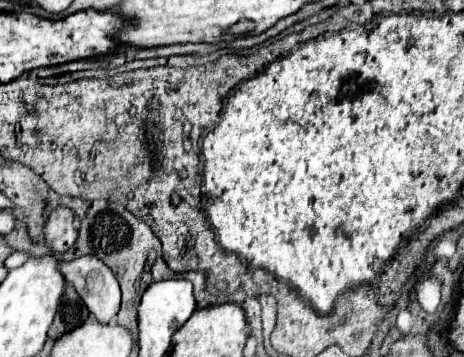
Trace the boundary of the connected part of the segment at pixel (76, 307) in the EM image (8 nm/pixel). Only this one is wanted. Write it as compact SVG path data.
M68 286L66 296L62 300L62 308L58 310L58 316L54 318L54 324L50 326L50 338L58 340L66 332L78 328L88 316L90 316L90 312L84 306L82 298L78 296L78 292L72 286Z

